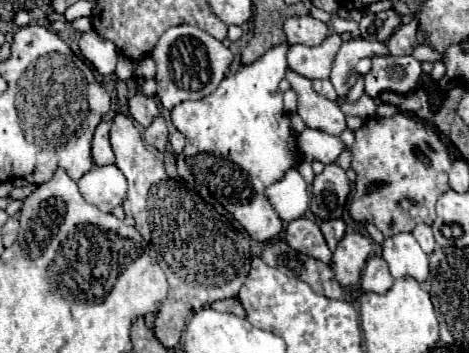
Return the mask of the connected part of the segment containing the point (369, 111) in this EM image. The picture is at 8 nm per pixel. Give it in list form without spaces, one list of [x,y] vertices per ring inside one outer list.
[[[363,94],[355,106],[347,106],[347,102],[345,102],[345,104],[339,104],[339,108],[341,108],[341,112],[343,112],[345,116],[359,116],[359,118],[363,118],[363,120],[373,118],[373,116],[375,116],[375,110],[377,110],[373,98],[367,96],[367,94]]]

